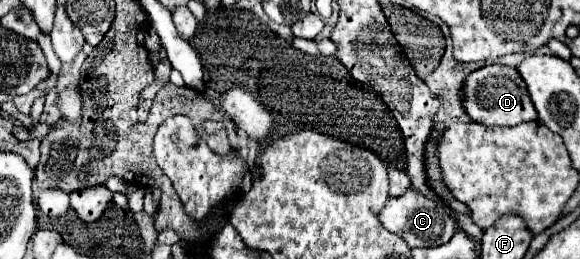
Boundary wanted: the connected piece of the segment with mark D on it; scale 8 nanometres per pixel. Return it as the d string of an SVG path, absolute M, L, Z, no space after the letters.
M493 64L493 66L483 66L483 68L475 70L465 82L463 96L465 96L463 104L465 104L467 114L479 124L517 126L521 122L537 120L537 110L533 108L527 86L525 86L523 78L519 76L519 72L511 66Z

